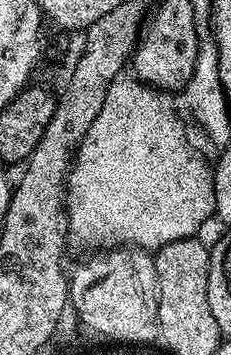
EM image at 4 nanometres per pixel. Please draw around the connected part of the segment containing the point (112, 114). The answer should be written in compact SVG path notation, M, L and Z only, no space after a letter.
M120 77L114 83L110 83L105 93L105 105L101 105L101 113L97 113L97 119L89 125L85 137L79 142L79 147L72 160L70 171L67 172L67 182L64 188L64 206L67 209L67 226L72 240L84 243L91 249L114 249L124 245L138 247L148 253L154 253L160 247L169 245L169 241L181 241L182 239L194 238L199 227L205 220L214 214L215 210L215 184L214 174L209 163L195 151L191 145L184 123L181 121L175 103L170 94L152 87L150 84L139 82L134 77Z

